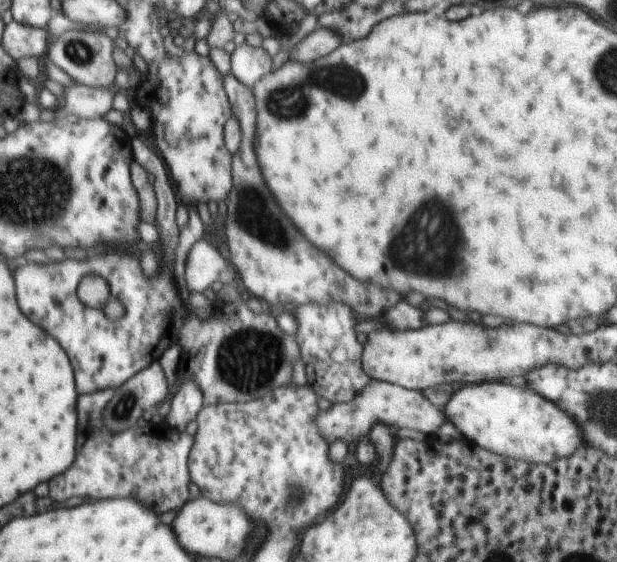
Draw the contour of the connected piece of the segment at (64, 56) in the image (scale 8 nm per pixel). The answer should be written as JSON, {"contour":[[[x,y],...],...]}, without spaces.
{"contour":[[[67,30],[53,39],[53,44],[49,47],[47,55],[48,59],[59,69],[65,71],[73,81],[92,88],[100,88],[113,83],[118,69],[113,61],[113,48],[114,41],[100,31]]]}

